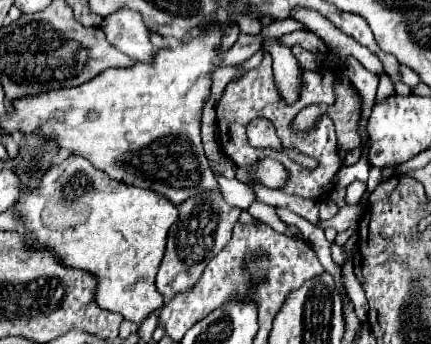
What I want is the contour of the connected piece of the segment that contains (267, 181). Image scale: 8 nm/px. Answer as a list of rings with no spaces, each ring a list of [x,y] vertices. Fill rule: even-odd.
[[[271,158],[257,162],[251,170],[237,168],[237,180],[245,182],[245,184],[253,184],[253,178],[261,178],[261,184],[267,188],[279,188],[283,184],[283,180],[287,178],[287,172],[277,160],[271,160]]]

